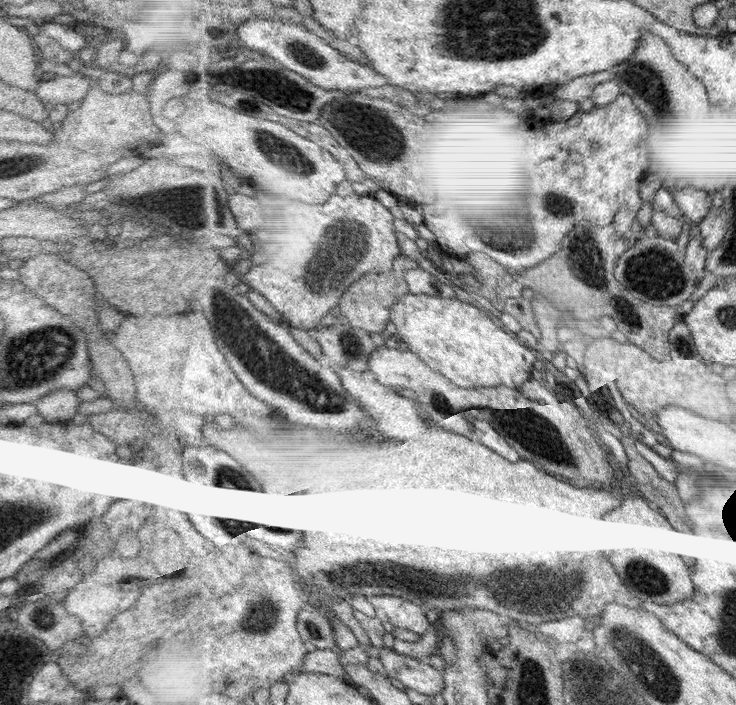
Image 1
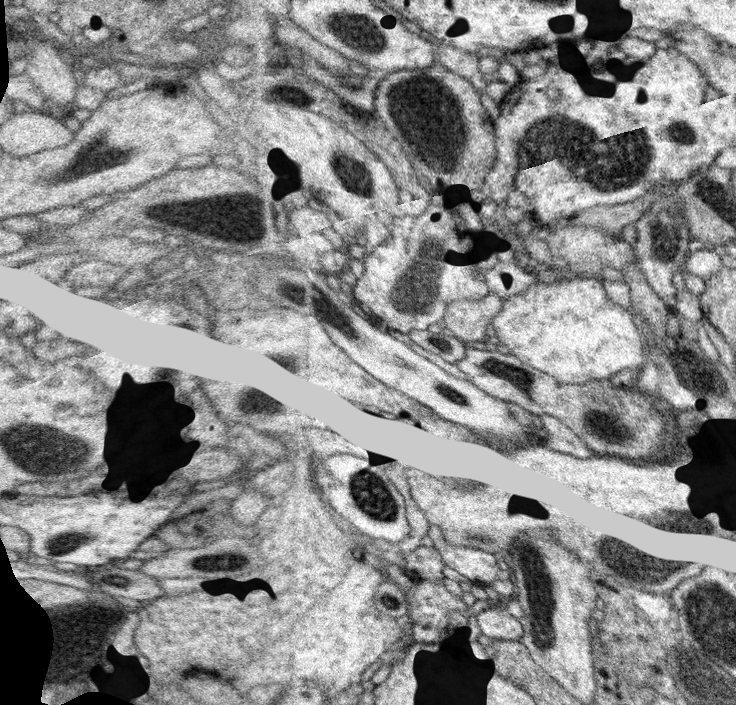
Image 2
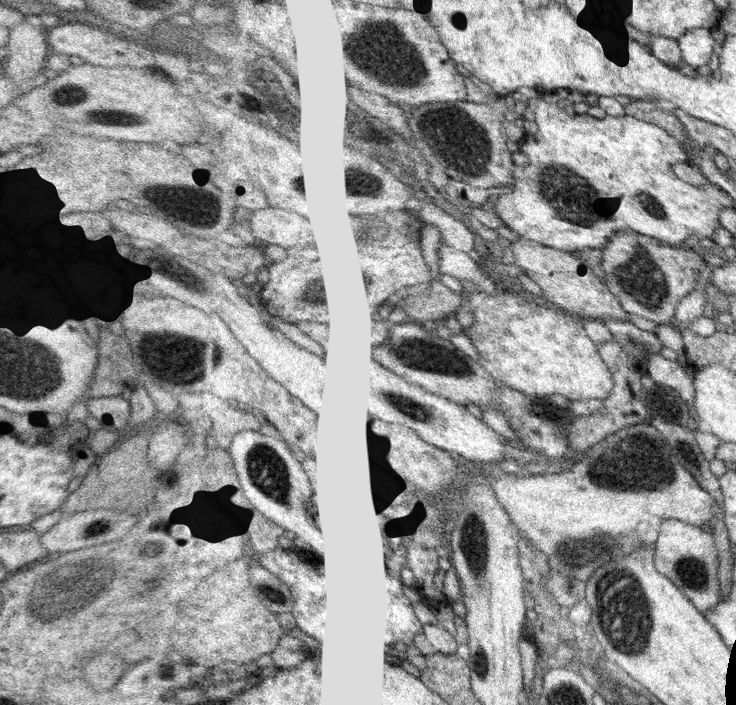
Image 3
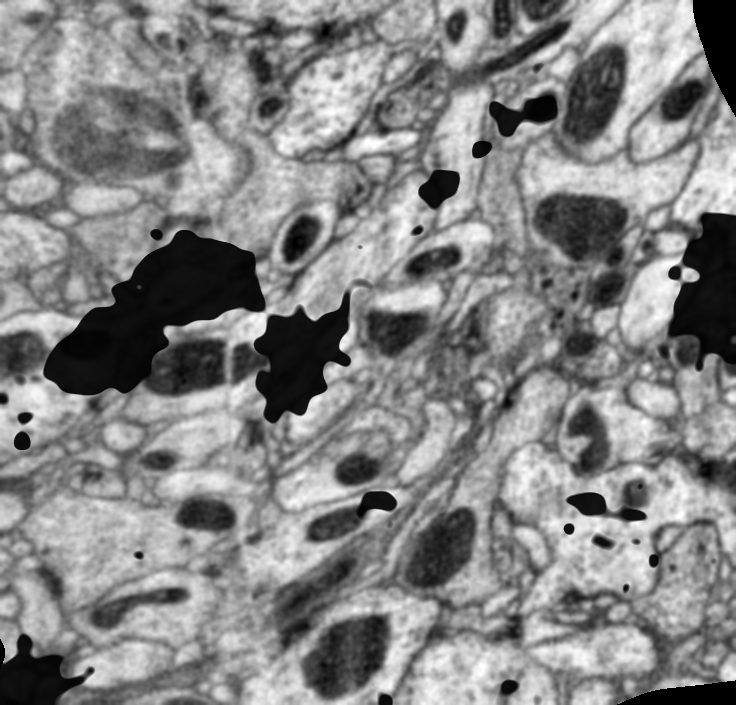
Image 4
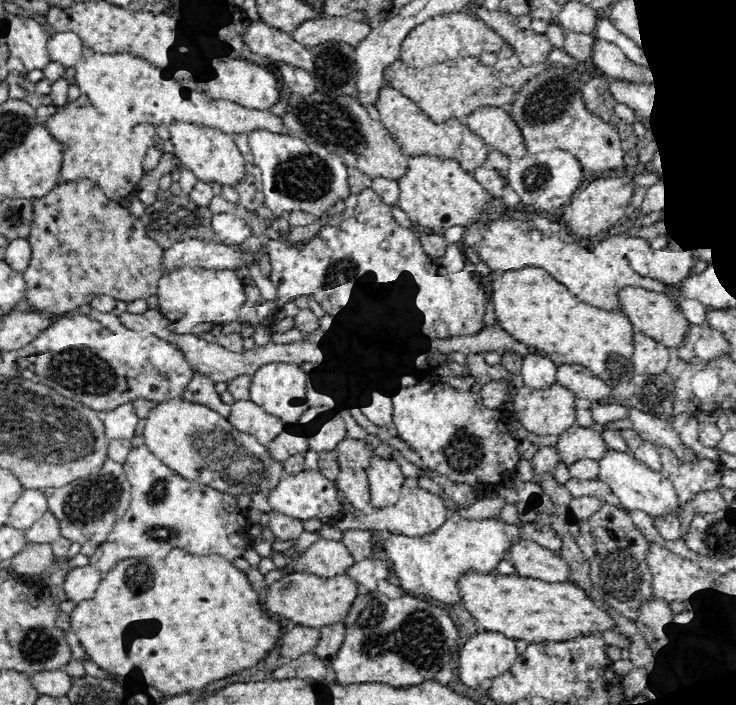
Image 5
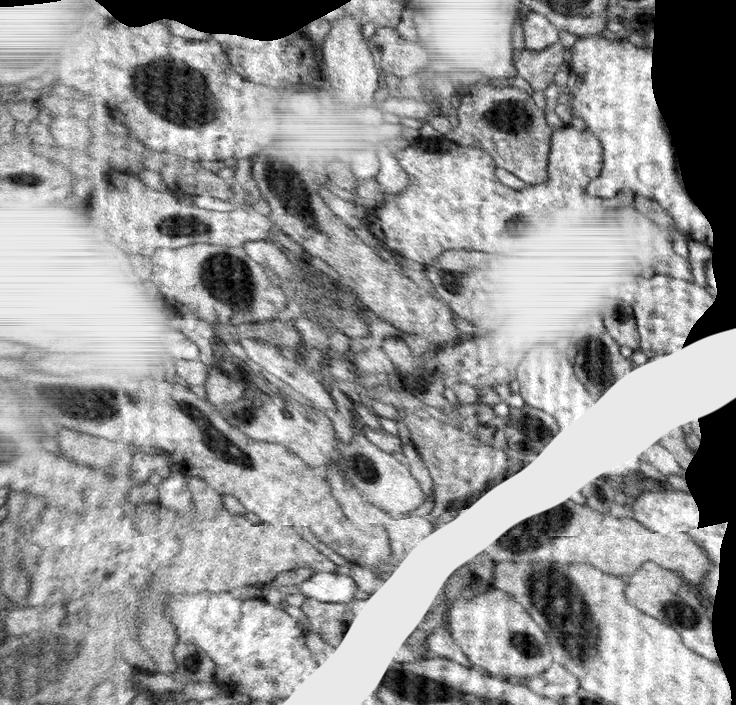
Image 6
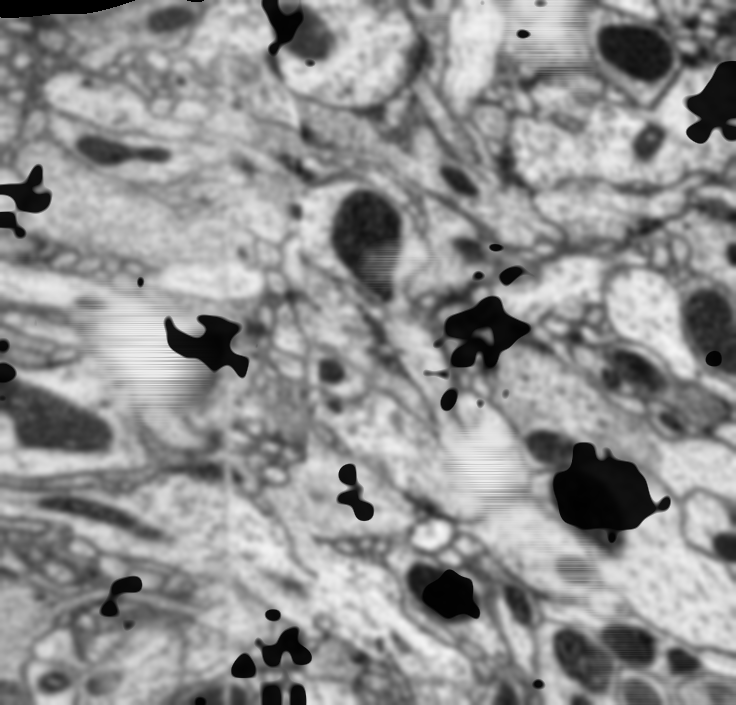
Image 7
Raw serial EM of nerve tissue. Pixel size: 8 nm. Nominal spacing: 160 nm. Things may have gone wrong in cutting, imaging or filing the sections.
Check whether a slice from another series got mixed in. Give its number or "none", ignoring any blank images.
5

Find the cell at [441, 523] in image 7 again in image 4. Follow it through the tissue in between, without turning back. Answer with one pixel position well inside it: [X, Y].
[394, 141]

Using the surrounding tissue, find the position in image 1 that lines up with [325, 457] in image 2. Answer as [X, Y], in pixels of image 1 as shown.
[196, 452]

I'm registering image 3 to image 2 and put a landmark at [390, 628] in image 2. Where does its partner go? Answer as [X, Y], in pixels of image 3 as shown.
[283, 622]

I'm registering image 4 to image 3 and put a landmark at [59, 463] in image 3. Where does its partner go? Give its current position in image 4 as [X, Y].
[55, 272]

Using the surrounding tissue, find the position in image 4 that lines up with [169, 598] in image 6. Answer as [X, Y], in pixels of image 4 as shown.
[249, 169]

